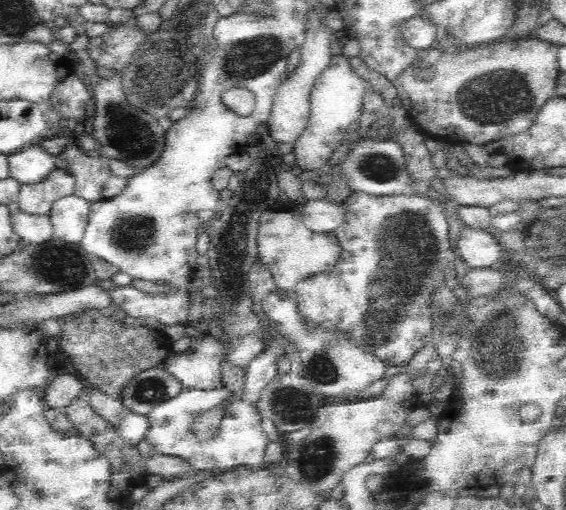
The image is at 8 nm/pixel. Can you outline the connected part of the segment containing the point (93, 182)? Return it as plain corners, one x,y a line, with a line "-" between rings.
69,144
59,154
55,155
55,168
63,169
75,179
74,195
90,203
103,197
103,184
111,176
108,156
87,156
84,150
75,144

